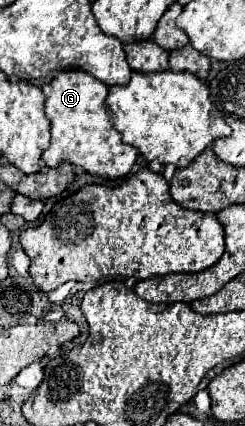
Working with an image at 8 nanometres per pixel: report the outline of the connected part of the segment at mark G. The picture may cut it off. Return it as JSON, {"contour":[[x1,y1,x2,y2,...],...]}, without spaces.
{"contour":[[79,70,59,72,51,84,43,86,47,98,45,114,51,122,51,146,43,152,45,166,57,168,63,162,69,162,103,180,115,180,129,174,139,152,123,144,121,134,113,128,105,108,107,92,107,84,101,84,87,72]]}

